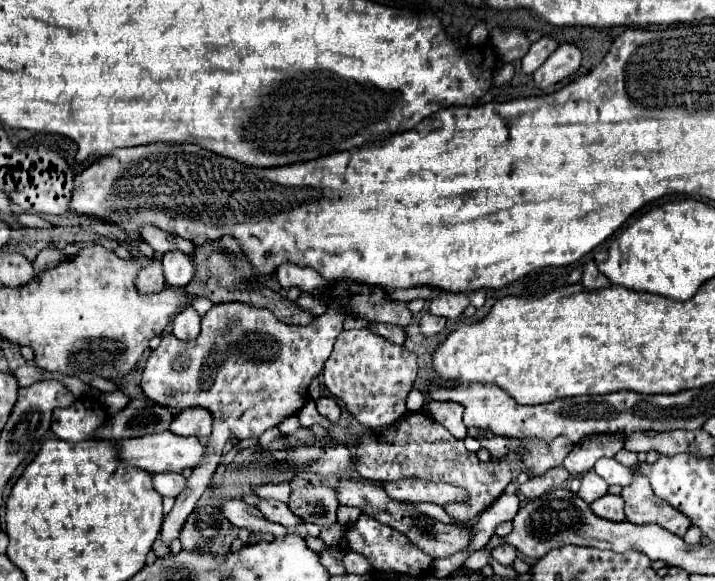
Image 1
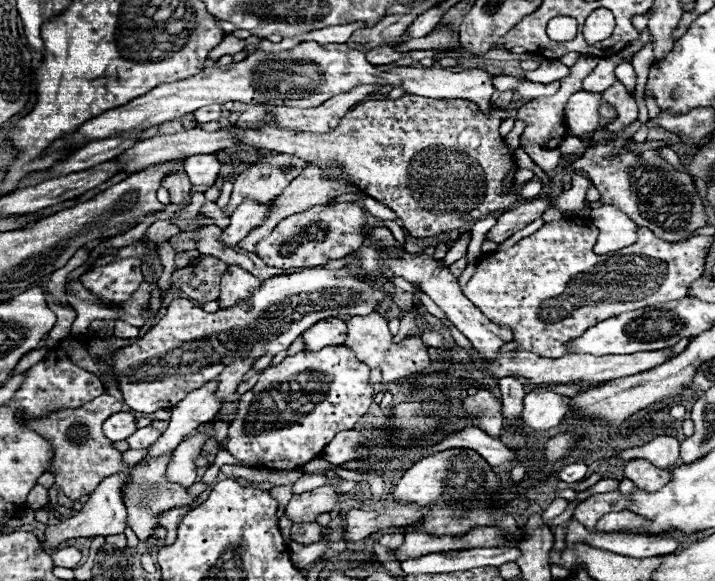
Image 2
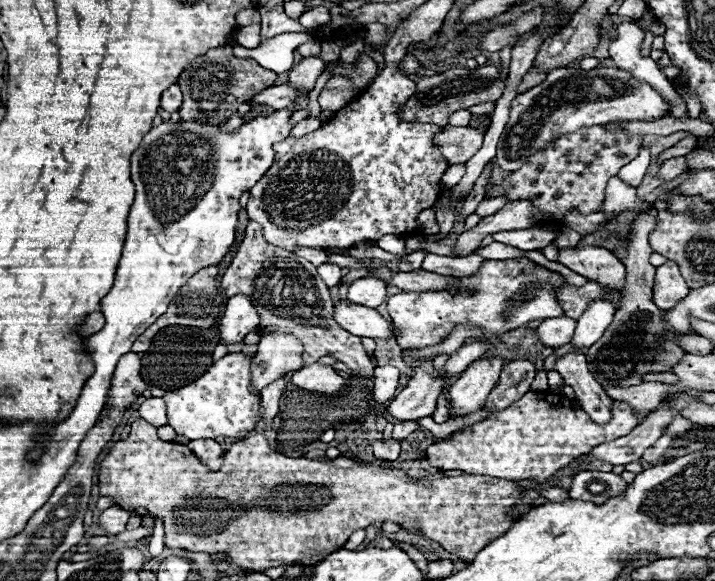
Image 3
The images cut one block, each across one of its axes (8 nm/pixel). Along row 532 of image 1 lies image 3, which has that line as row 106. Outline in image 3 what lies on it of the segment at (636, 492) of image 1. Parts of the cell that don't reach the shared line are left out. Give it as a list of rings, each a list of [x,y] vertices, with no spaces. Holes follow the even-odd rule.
[[[622,22],[618,26],[616,40],[610,44],[610,58],[616,62],[616,66],[628,70],[634,78],[640,78],[640,82],[650,82],[650,86],[672,104],[668,116],[686,118],[686,104],[676,94],[670,80],[662,74],[662,70],[656,66],[652,58],[644,58],[640,54],[642,40],[644,40],[644,30],[636,22]]]

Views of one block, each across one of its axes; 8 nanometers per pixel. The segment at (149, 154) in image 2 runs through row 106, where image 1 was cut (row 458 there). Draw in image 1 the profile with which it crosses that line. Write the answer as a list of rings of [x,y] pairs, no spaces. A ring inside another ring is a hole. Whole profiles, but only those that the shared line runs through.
[[[406,412],[396,424],[380,432],[364,430],[356,442],[356,472],[366,480],[394,482],[400,478],[420,478],[432,482],[448,482],[468,492],[466,508],[488,508],[512,482],[514,474],[506,460],[480,462],[474,452],[464,448],[464,442],[454,438],[442,424],[432,422],[420,412]]]

